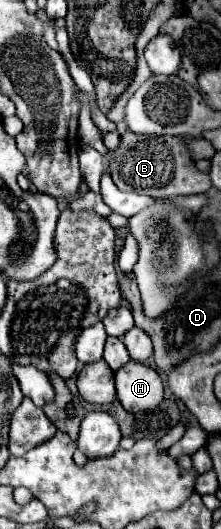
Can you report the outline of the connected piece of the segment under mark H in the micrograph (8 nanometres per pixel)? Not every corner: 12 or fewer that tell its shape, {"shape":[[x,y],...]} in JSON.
{"shape":[[130,360],[114,376],[126,412],[162,402],[162,378]]}

